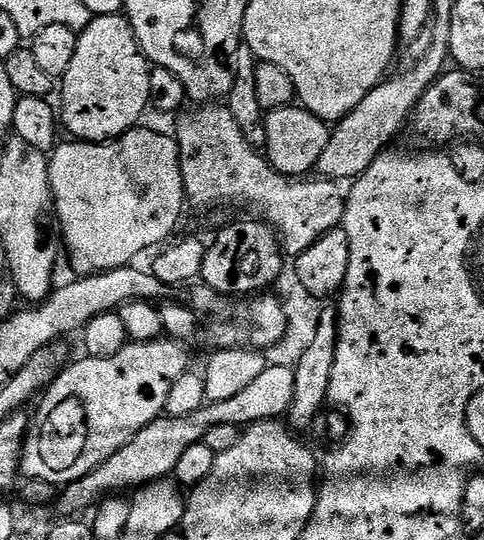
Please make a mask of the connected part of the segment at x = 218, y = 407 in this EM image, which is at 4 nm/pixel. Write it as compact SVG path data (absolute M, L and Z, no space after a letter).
M268 365L252 384L246 386L229 398L228 401L205 404L196 413L183 418L161 415L157 419L138 431L120 449L85 477L76 482L67 484L59 494L57 507L64 513L74 513L88 506L97 504L109 493L120 493L122 489L136 489L152 480L169 476L180 461L181 454L188 449L188 445L201 442L206 433L216 427L228 428L247 427L266 419L278 419L289 412L291 402L294 400L295 375L291 366Z

